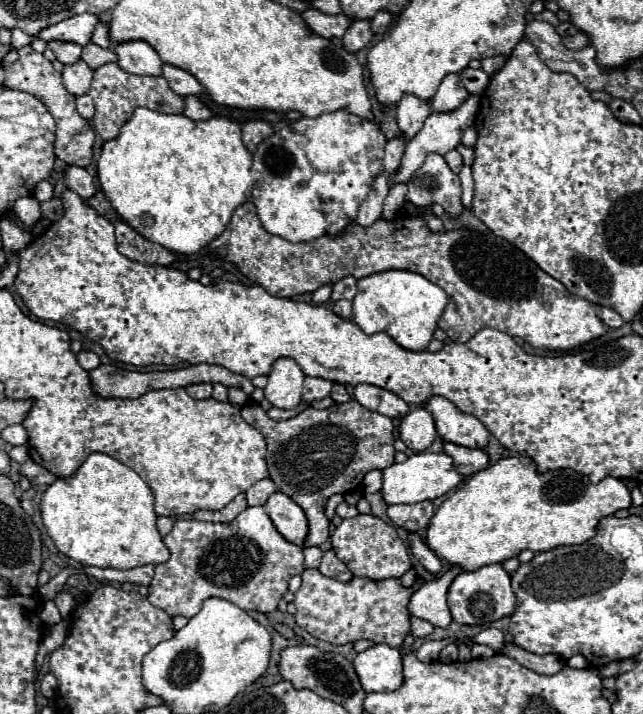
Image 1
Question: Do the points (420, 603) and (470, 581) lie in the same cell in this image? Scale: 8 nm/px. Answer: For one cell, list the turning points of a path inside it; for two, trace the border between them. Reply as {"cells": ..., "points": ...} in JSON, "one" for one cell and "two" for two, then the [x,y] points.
{"cells":"two","points":[[454,621],[449,603],[447,602],[447,594],[455,576],[464,571]]}

